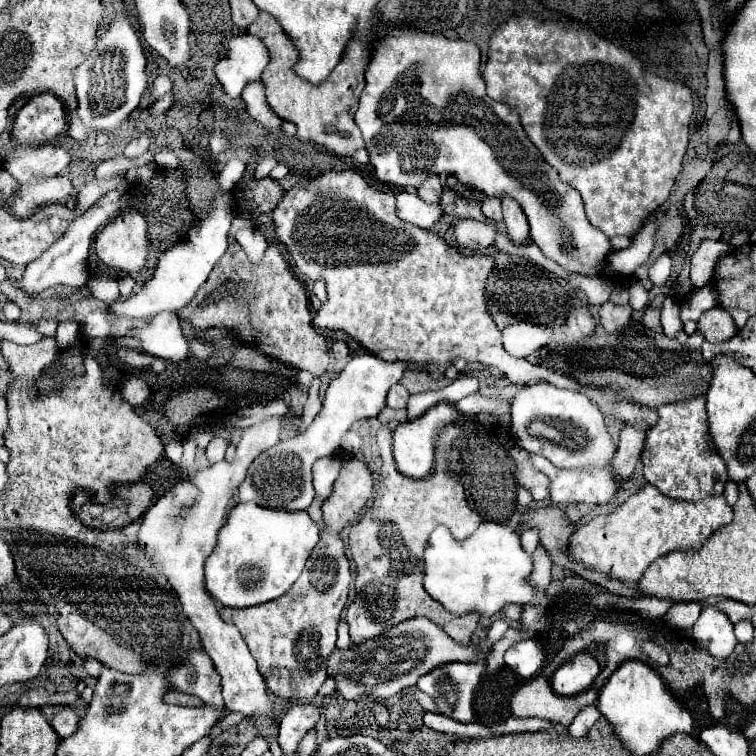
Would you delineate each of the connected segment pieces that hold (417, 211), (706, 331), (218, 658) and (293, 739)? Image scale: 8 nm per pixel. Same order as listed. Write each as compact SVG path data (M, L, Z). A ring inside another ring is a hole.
M400 192L396 210L398 210L398 218L420 228L432 228L444 216L440 204L422 202L422 198L418 198L414 192Z
M720 306L702 314L702 318L698 320L698 330L710 342L730 340L732 336L738 334L738 328L734 326L734 318Z
M258 424L252 428L246 428L242 432L242 442L236 448L236 456L232 464L214 464L206 470L200 470L194 478L194 482L190 480L182 480L178 482L170 492L166 492L154 506L150 506L142 518L142 530L138 534L138 542L140 546L146 550L146 554L160 566L162 574L168 578L168 582L174 586L174 590L178 592L178 598L182 602L184 614L190 618L190 622L196 626L196 630L200 632L200 640L204 650L210 654L218 674L222 676L222 696L226 702L226 710L230 712L240 712L244 716L252 716L252 714L272 714L272 704L268 700L268 692L266 692L266 684L260 678L260 672L256 668L256 660L252 658L246 642L242 642L242 636L238 632L238 628L234 628L232 624L224 622L218 614L218 608L214 606L212 598L206 594L204 588L204 562L210 556L210 552L216 546L216 536L218 530L222 528L226 516L228 516L228 506L232 504L234 492L238 490L238 486L242 484L246 470L250 466L250 462L260 454L258 450Z
M306 704L306 706L292 706L280 720L280 736L278 744L284 754L290 754L296 750L300 738L314 728L316 720L320 716L320 708Z

